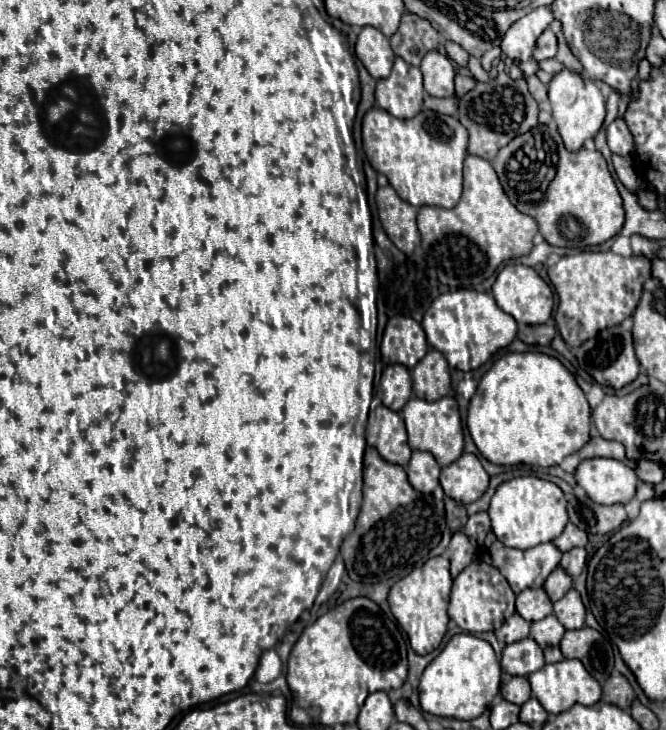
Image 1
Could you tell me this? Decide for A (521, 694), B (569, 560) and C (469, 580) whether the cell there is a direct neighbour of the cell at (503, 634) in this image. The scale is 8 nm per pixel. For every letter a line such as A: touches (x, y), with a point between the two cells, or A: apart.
A: apart
B: apart
C: touches (504, 620)

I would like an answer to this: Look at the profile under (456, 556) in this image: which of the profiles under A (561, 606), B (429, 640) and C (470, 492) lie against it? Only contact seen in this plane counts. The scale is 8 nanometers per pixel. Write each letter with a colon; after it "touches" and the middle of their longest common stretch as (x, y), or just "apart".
A: apart
B: touches (448, 566)
C: apart

